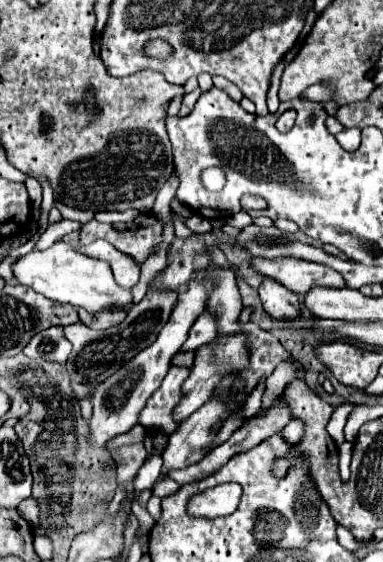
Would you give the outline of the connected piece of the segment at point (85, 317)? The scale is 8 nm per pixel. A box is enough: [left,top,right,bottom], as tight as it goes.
[79,311,125,329]

